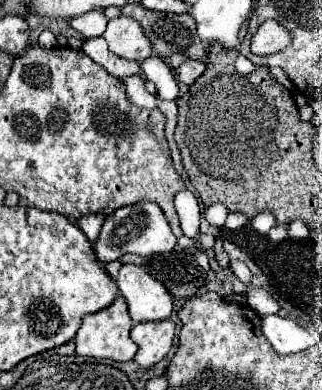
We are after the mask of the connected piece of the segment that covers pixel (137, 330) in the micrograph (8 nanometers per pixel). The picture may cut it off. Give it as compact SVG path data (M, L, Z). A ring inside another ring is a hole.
M164 320L164 322L134 324L130 336L138 344L138 352L134 356L136 364L142 366L142 368L152 368L172 348L174 322L172 320Z

